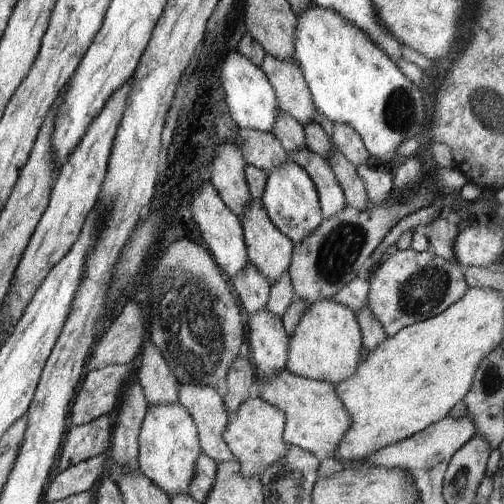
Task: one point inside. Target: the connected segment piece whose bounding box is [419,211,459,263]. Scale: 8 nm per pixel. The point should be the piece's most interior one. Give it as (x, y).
(441, 234)

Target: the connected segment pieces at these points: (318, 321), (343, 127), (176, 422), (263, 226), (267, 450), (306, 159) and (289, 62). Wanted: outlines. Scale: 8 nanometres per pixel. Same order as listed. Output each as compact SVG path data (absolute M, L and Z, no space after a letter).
M318 299L297 322L288 343L285 368L292 374L322 382L342 382L356 372L362 348L362 333L354 312L330 299Z
M333 124L332 142L334 146L355 166L370 164L371 154L366 150L360 135L348 124Z
M180 404L150 405L145 410L138 437L139 471L170 495L187 493L194 474L196 457L202 453L196 425Z
M252 200L244 207L243 213L238 218L243 230L249 262L256 266L270 282L277 281L283 272L289 269L288 265L295 244L274 226L261 202Z
M257 395L242 401L241 406L230 414L223 436L230 452L239 462L241 475L262 477L267 466L285 455L288 444L282 438L284 425L284 412Z
M307 146L289 152L290 160L299 164L312 179L317 188L321 213L324 219L343 211L347 202L342 188L324 157L316 154Z
M266 55L262 72L275 90L280 111L293 116L302 126L314 121L315 104L299 64L292 59L277 59Z

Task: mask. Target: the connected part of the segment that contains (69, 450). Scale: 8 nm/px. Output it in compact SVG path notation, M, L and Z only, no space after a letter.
M102 415L88 424L71 427L61 444L57 472L90 457L103 455L111 446L112 424L110 416Z

